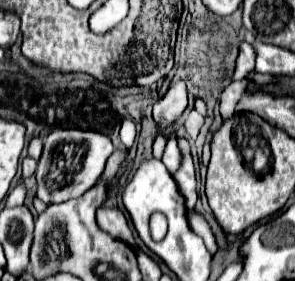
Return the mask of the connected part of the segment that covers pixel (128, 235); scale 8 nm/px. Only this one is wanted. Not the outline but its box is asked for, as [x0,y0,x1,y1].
[96,206,134,246]

